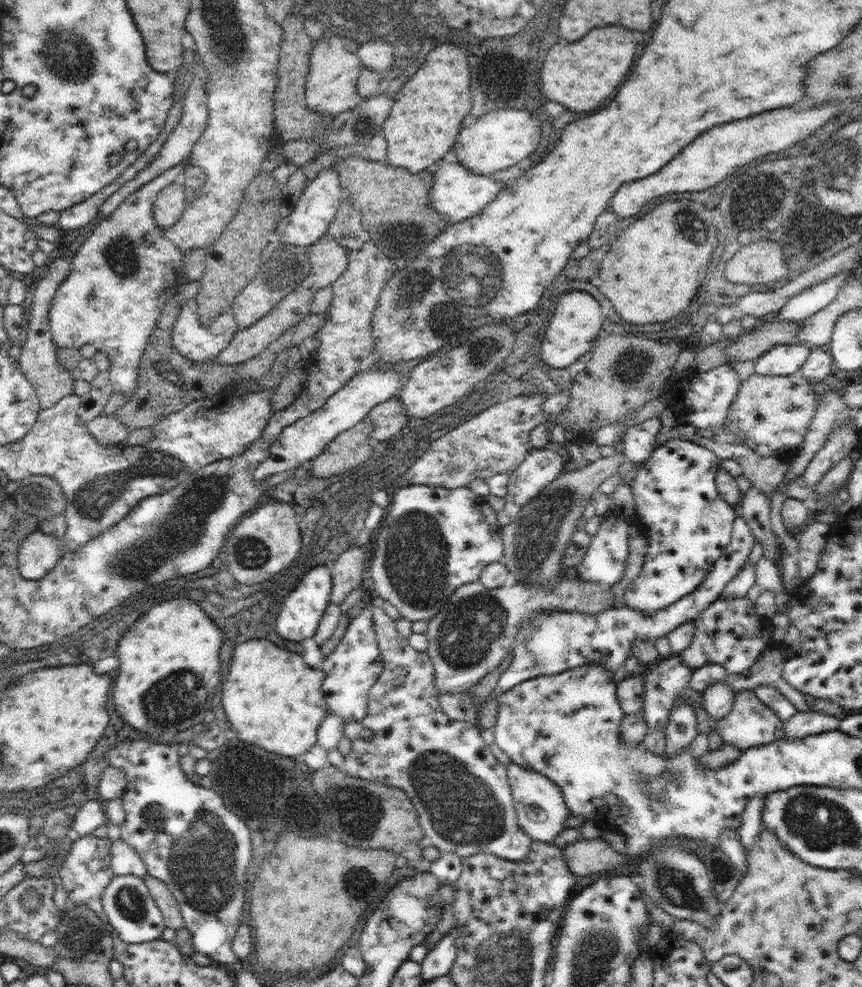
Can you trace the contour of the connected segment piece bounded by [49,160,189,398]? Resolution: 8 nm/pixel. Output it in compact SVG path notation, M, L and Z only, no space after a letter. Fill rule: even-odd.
M184 160L159 174L154 180L147 182L142 188L128 196L127 200L122 201L120 207L116 208L110 216L100 217L91 226L90 232L82 237L79 249L72 258L70 272L56 290L49 308L51 336L56 346L80 349L82 345L92 343L97 350L107 352L111 360L109 381L112 390L123 397L130 398L135 392L139 364L149 337L153 328L156 328L166 300L178 292L178 286L184 278L182 270L184 252L165 236L165 230L156 225L153 209L160 191L170 183L174 183L188 163L189 161ZM146 235L152 237L151 246L142 243Z

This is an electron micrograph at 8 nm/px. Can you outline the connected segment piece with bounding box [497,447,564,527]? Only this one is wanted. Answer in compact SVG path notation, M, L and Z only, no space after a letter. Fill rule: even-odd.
M546 448L530 449L524 462L508 477L505 507L497 513L500 526L510 524L520 509L531 502L544 487L562 473L564 460L558 453Z

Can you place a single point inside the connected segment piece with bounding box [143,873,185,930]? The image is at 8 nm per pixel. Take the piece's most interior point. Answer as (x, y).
(162, 895)

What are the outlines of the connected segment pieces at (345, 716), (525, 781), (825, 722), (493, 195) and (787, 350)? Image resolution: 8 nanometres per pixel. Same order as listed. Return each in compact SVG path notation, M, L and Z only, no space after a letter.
M364 607L358 616L349 620L349 625L333 653L330 653L321 668L325 672L322 693L334 715L343 722L361 722L368 713L368 692L383 671L384 663L377 643L371 608Z
M513 762L507 766L507 775L518 825L532 841L552 843L562 831L567 830L564 822L570 817L561 788L547 776Z
M797 712L783 727L785 739L802 739L811 734L820 734L823 731L832 731L839 728L841 718L834 718L822 712Z
M451 157L440 161L440 166L433 173L433 185L430 193L430 203L436 209L440 217L446 217L449 225L458 224L459 221L477 216L489 207L498 198L498 193L504 188L491 176L474 174L469 168L459 162L453 161Z
M780 344L755 360L755 372L763 375L794 375L810 355L812 346Z

